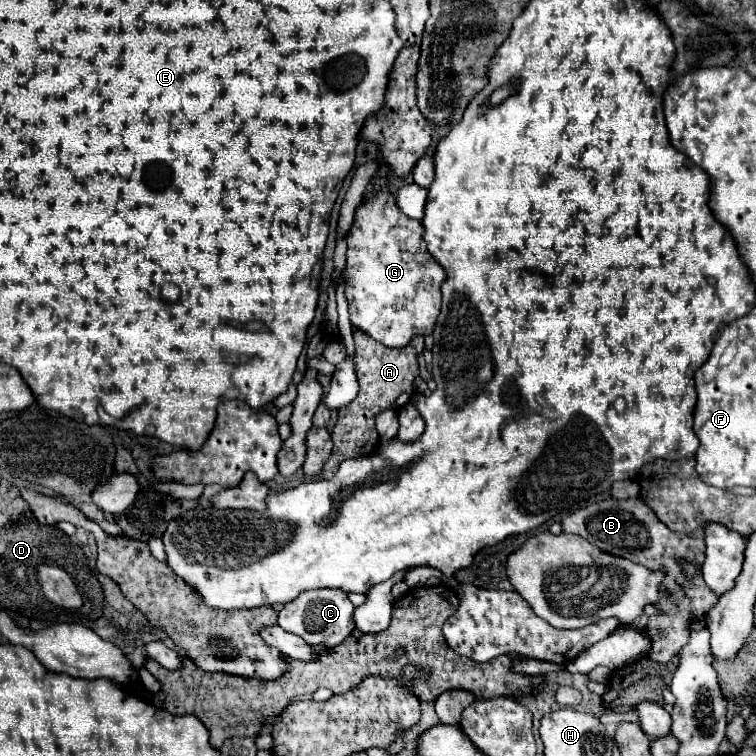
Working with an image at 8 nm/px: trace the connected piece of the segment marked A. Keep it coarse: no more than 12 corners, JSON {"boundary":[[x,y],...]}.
{"boundary":[[356,333],[360,393],[338,409],[334,449],[322,471],[330,479],[344,459],[378,447],[374,417],[412,397],[414,337],[386,349]]}

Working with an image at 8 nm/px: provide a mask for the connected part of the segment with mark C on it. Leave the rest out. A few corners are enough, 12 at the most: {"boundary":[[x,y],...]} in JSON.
{"boundary":[[342,589],[302,591],[278,625],[332,649],[354,629]]}

